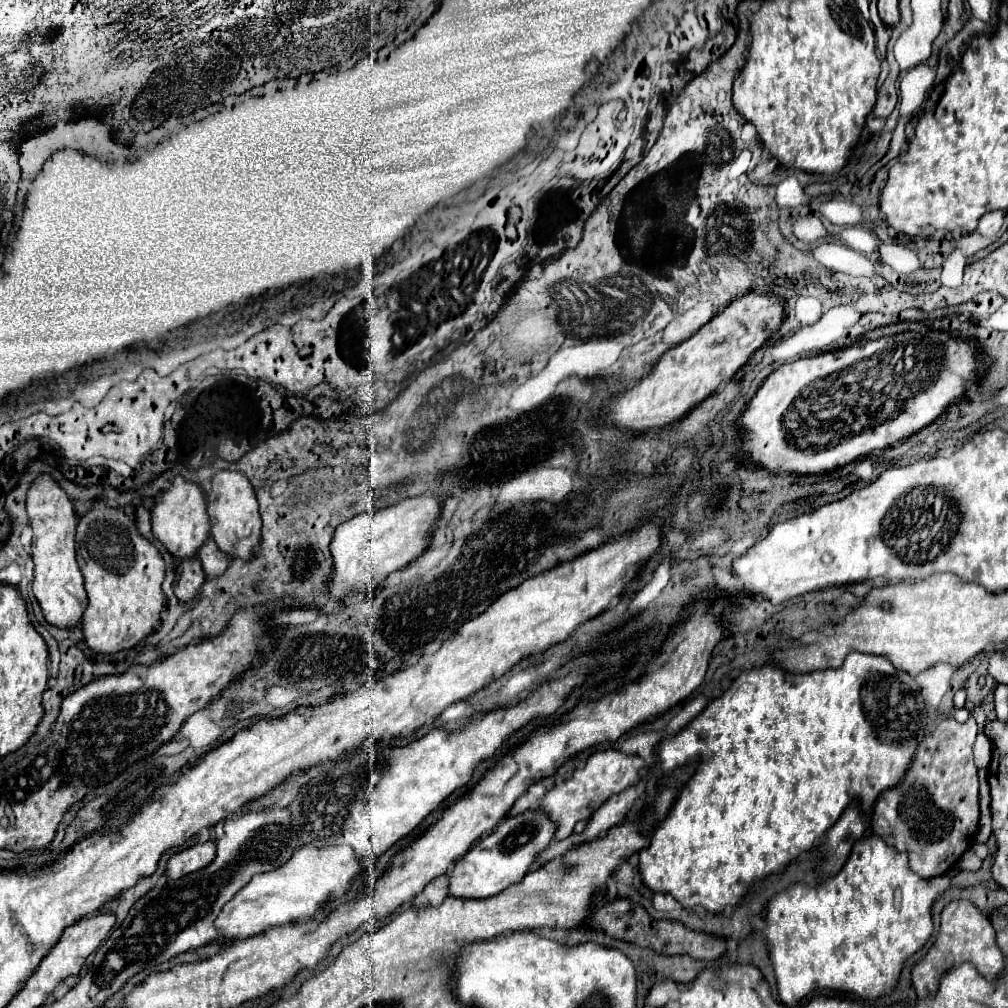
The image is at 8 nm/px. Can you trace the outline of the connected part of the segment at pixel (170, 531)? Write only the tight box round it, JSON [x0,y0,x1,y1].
[152,475,210,559]

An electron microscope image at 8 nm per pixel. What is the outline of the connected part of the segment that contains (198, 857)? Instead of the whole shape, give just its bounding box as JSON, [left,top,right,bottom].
[166,841,216,879]

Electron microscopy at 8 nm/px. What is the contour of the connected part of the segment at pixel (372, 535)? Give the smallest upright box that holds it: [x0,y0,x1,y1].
[330,495,442,603]

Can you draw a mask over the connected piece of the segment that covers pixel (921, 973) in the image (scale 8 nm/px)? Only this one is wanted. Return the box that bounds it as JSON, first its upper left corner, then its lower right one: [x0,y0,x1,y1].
[912,899,1004,999]

